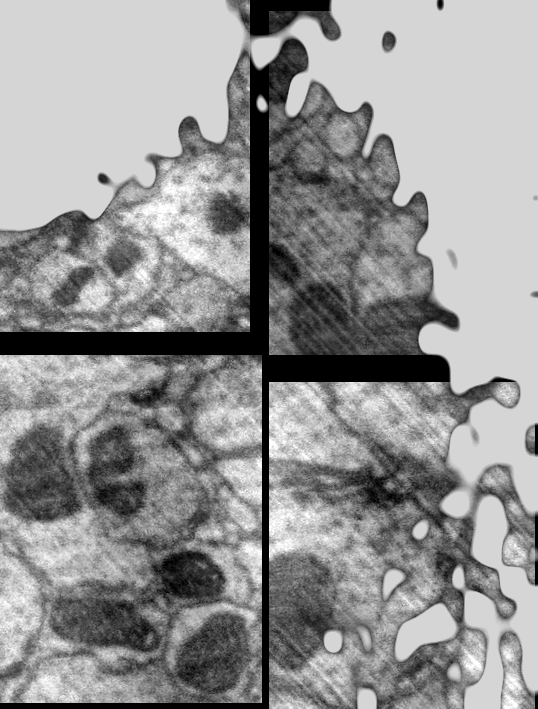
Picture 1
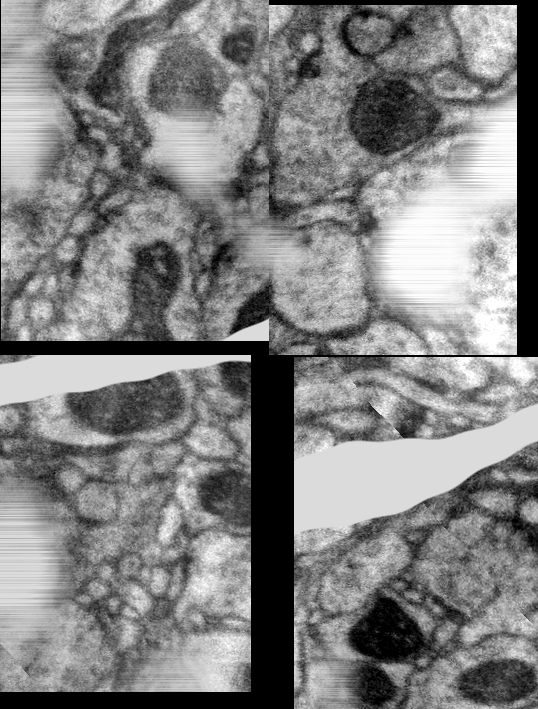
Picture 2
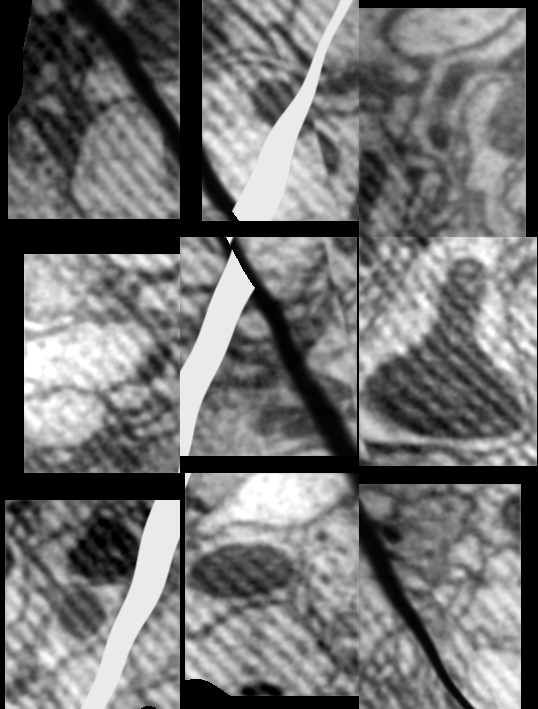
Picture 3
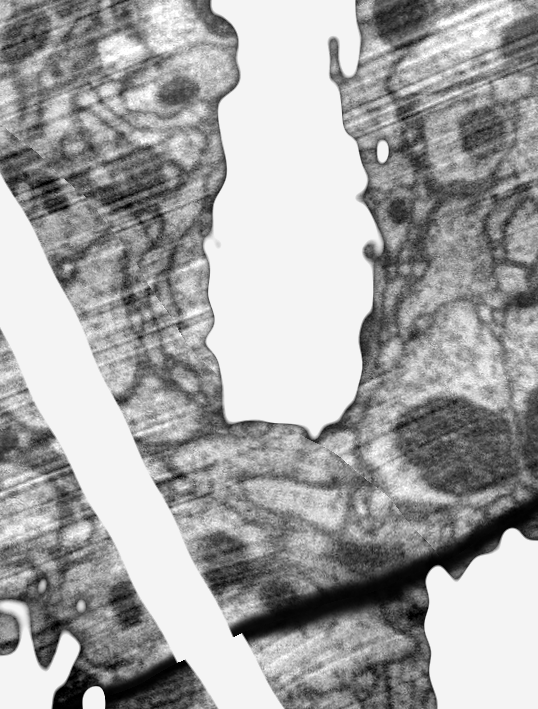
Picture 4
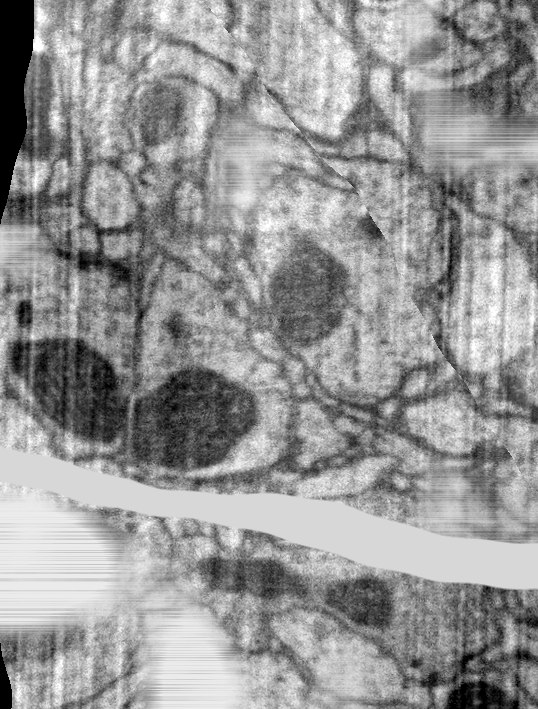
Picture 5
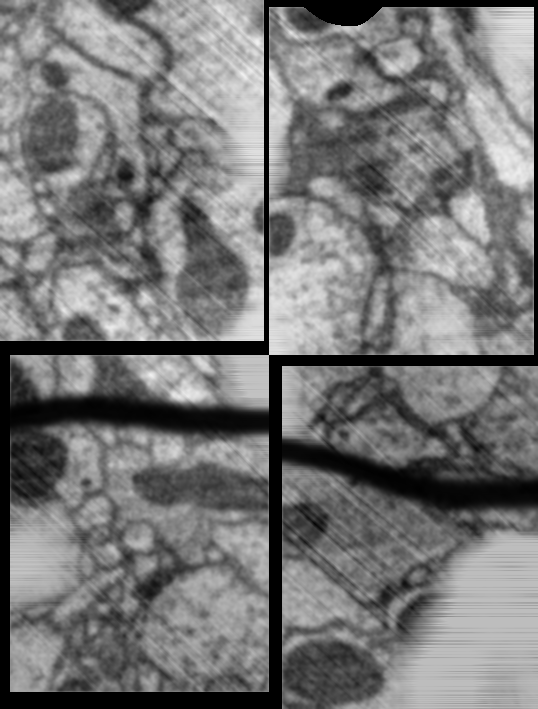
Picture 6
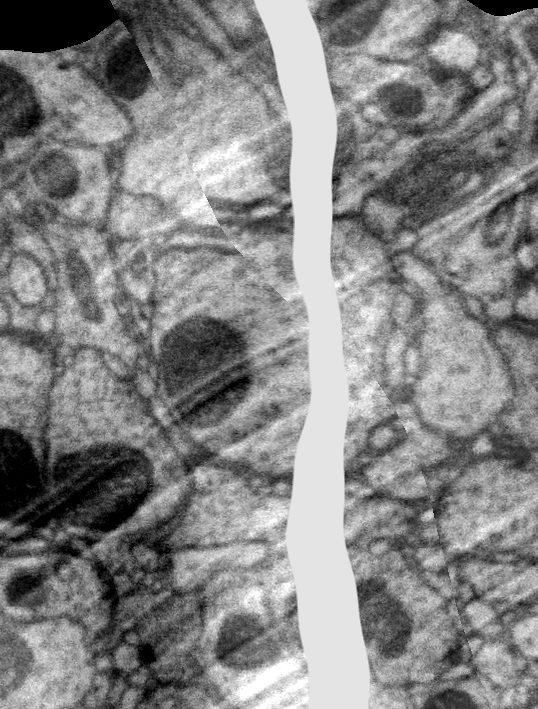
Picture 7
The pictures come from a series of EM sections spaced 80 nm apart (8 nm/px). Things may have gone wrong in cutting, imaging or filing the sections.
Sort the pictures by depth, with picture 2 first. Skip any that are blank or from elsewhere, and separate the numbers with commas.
2, 3, 6, 5, 4, 7, 1

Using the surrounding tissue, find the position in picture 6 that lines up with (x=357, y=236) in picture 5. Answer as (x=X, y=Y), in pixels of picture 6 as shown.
(x=258, y=228)

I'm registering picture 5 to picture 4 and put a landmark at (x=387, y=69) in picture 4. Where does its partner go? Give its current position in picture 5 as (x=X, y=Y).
(x=223, y=1)

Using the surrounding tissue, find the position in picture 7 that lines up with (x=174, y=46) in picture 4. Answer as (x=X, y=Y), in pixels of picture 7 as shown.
(x=399, y=56)

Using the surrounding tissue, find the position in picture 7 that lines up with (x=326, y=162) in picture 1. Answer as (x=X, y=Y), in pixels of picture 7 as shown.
(x=11, y=315)

